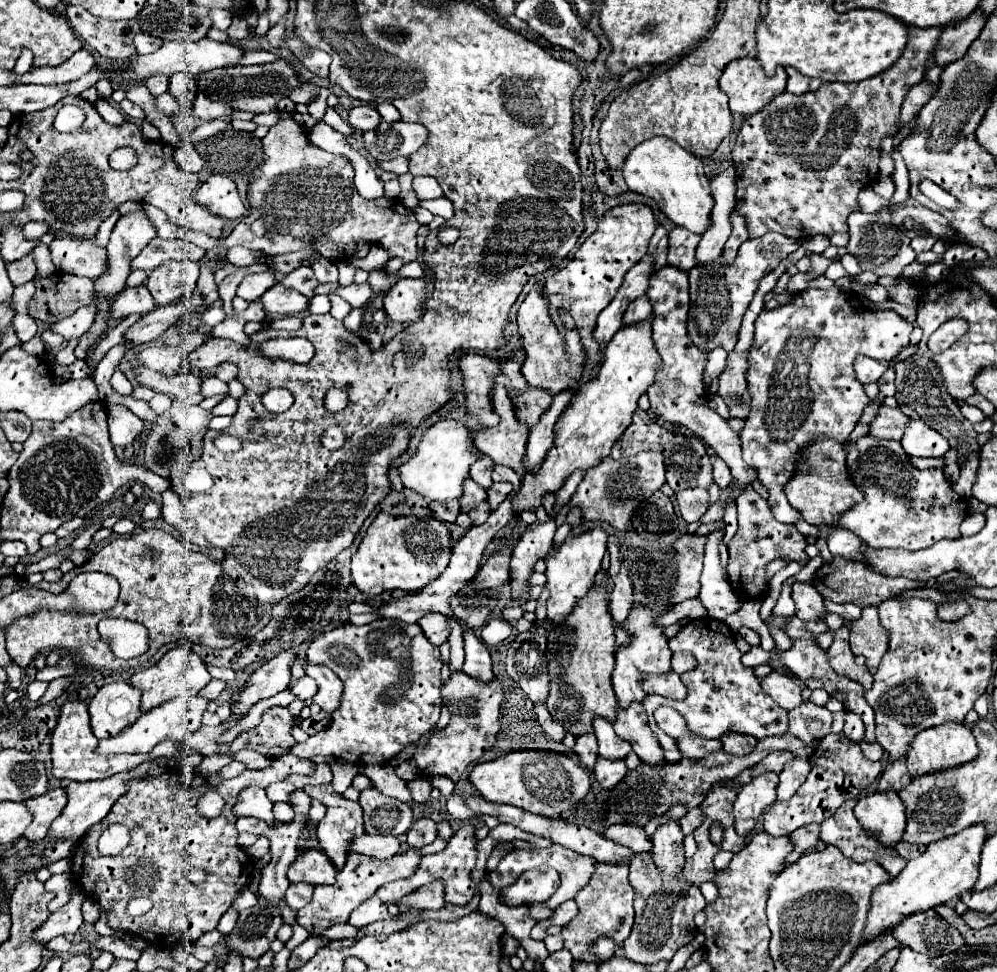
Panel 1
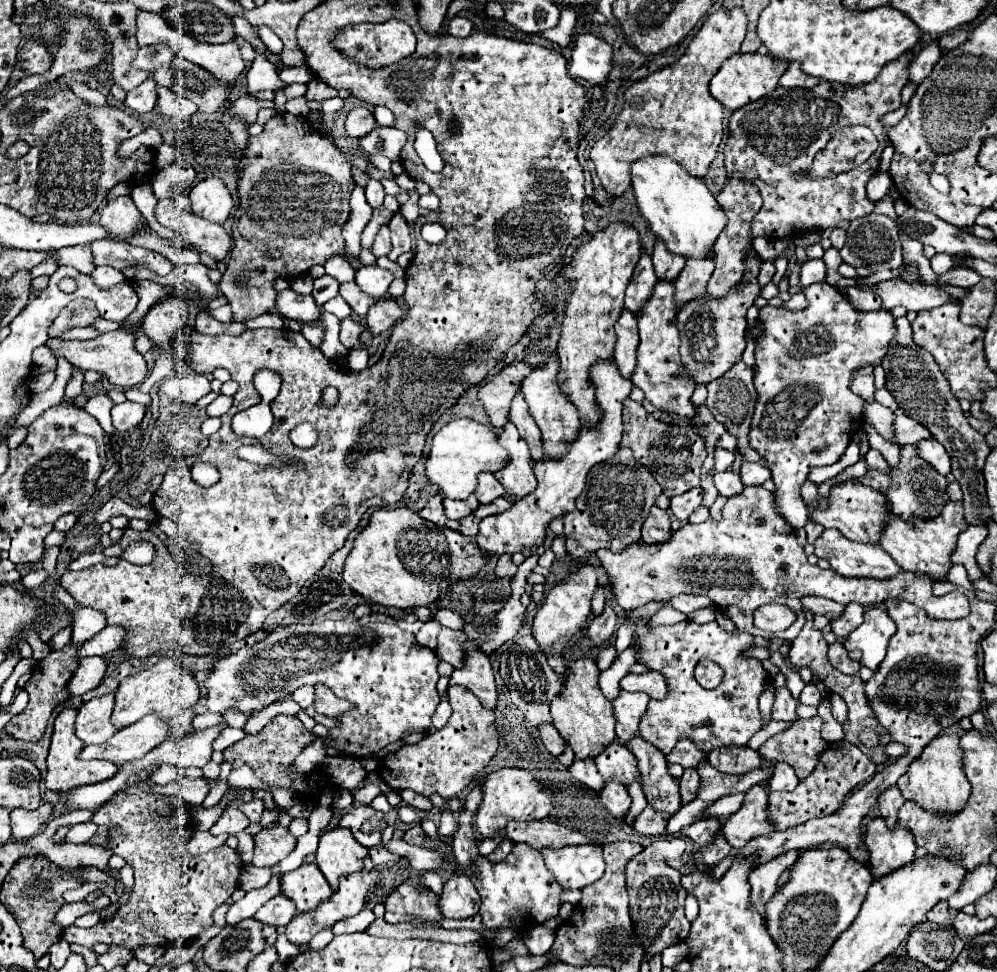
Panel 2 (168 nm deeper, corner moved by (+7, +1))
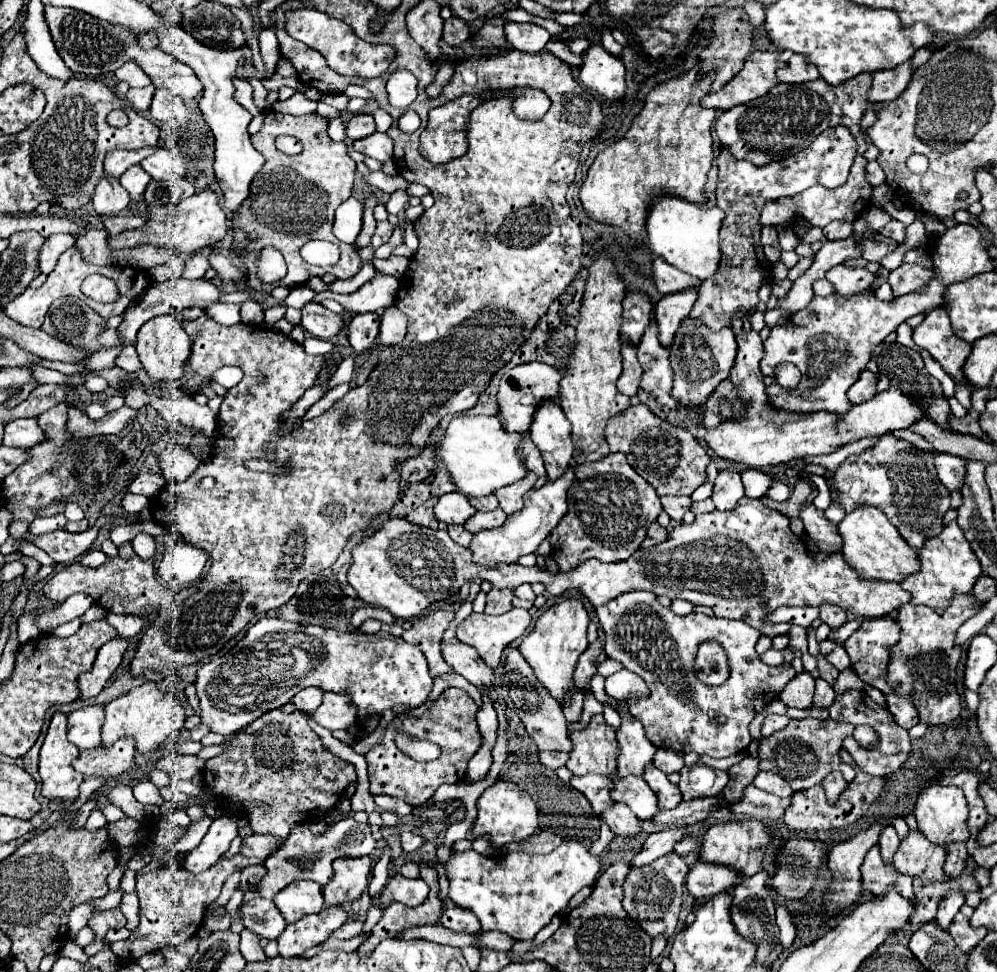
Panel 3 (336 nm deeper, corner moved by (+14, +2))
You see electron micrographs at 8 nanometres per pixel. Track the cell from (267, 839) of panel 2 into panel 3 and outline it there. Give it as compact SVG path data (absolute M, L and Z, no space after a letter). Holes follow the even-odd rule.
M285 703L239 731L223 749L221 755L209 759L205 763L203 783L211 791L211 795L223 799L223 811L229 815L247 817L249 825L255 833L271 833L281 841L287 839L293 823L311 823L323 819L329 811L335 809L345 789L357 781L355 767L347 761L329 753L319 735L309 727L307 713L299 711L293 703Z

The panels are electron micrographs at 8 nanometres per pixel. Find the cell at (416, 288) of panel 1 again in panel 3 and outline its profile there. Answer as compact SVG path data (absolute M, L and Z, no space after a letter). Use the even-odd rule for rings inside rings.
M355 315L349 323L349 345L353 351L367 351L379 335L379 315Z

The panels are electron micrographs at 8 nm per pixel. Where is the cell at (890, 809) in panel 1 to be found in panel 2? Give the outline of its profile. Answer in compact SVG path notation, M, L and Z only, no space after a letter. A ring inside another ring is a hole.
M870 818L868 824L866 824L866 848L870 852L870 868L872 868L872 874L876 878L896 870L896 868L902 868L906 864L910 864L914 860L914 850L916 850L916 844L912 840L912 834L908 832L908 828L904 828L900 822L896 822L894 828L888 828L886 820L884 818Z

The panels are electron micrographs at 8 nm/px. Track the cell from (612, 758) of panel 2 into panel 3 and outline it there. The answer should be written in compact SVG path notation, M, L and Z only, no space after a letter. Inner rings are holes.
M611 777L611 779L615 783L613 801L625 803L643 821L651 821L659 813L657 795L647 787L643 777L641 779L637 779L637 777L629 777L629 779Z

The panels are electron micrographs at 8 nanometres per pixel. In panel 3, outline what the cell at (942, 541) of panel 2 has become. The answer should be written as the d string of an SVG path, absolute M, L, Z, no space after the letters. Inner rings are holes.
M957 521L949 523L937 539L931 539L919 551L919 561L921 561L921 571L917 575L911 575L909 579L901 581L901 587L907 593L911 593L911 603L913 605L927 605L939 615L943 615L943 611L949 607L949 603L955 595L971 593L973 585L981 577L979 559L973 553L971 545L967 543L967 539L965 539L961 527L957 525Z

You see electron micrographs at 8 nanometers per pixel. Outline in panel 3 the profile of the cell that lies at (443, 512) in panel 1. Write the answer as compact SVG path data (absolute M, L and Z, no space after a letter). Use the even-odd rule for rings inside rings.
M437 497L425 501L423 505L419 505L413 513L407 515L407 521L409 523L415 523L415 525L421 525L421 527L429 527L429 529L437 529L437 517L433 513L433 507L437 503Z

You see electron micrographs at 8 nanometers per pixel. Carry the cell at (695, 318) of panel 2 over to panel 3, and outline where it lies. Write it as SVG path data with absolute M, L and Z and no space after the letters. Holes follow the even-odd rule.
M691 317L685 319L677 329L675 341L671 345L671 355L669 355L673 363L673 373L675 373L671 395L685 409L691 409L691 407L701 409L709 399L709 395L713 393L713 389L729 377L735 355L737 355L737 341L731 327L725 327L719 333L713 333L699 319L691 319Z

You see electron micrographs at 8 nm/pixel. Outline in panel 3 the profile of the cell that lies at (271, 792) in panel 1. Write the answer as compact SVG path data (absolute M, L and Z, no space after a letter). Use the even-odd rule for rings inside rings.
M265 617L247 629L247 635L221 657L213 657L197 673L197 695L201 701L201 721L213 731L225 737L247 727L251 721L263 715L269 705L289 701L289 683L321 683L323 691L347 693L359 707L359 723L367 721L369 713L383 713L397 703L419 707L427 701L433 687L433 679L427 669L425 655L405 643L401 637L377 637L367 633L339 633L335 629L323 629L317 625L299 625L293 621L281 621L277 617Z

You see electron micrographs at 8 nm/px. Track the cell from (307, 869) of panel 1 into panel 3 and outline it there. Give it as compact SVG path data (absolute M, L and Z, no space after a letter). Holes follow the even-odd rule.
M309 881L291 883L291 887L285 887L275 895L273 903L287 923L295 923L303 915L319 913L323 909L321 885Z

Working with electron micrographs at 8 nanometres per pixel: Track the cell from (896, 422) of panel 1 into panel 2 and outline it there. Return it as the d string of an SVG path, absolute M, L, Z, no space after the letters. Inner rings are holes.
M896 414L894 418L894 440L896 444L904 446L904 444L916 444L922 438L928 438L930 432L924 430L922 424L912 422L908 416L904 414Z

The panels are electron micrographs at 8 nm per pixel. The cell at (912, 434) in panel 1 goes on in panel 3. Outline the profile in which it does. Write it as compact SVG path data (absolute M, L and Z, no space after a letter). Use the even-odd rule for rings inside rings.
M935 453L935 465L937 465L939 481L949 489L949 493L961 491L967 475L965 461L947 453Z

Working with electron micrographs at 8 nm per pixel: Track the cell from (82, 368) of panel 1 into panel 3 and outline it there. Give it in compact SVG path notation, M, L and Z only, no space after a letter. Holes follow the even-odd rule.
M89 377L85 381L85 387L91 391L91 393L105 393L109 389L107 381L103 377Z

